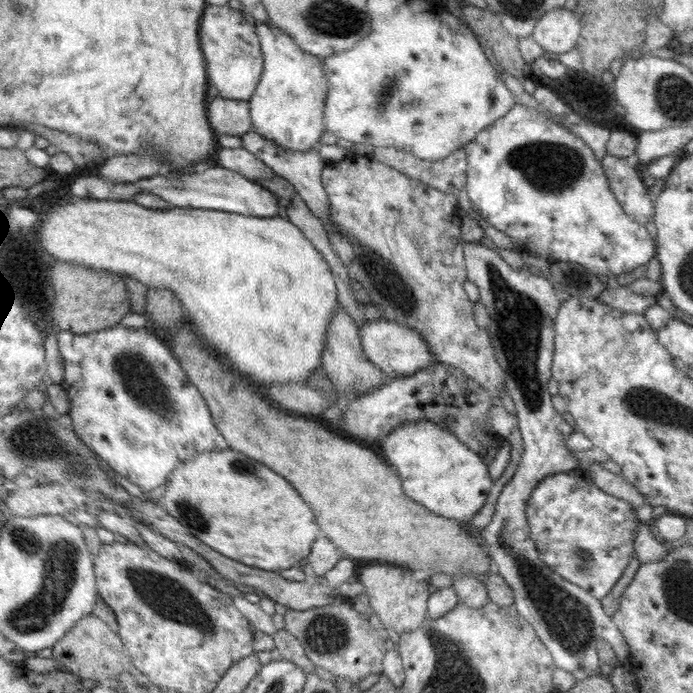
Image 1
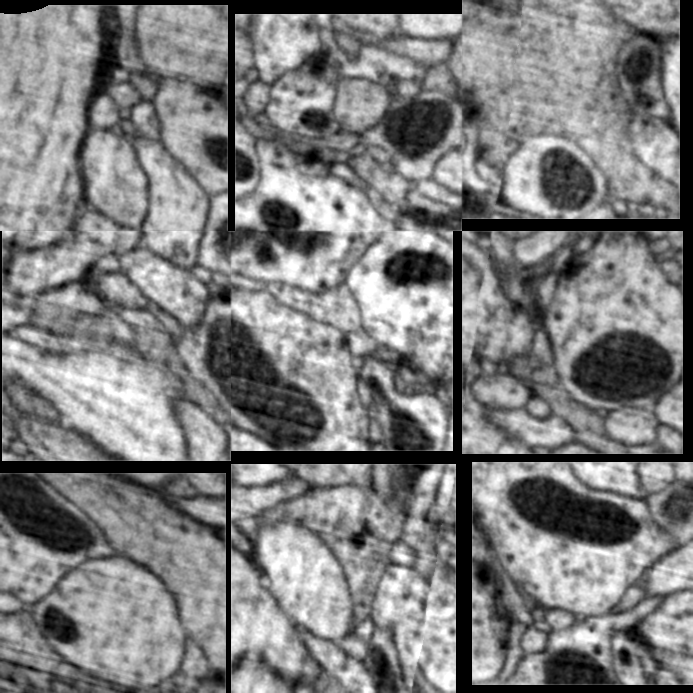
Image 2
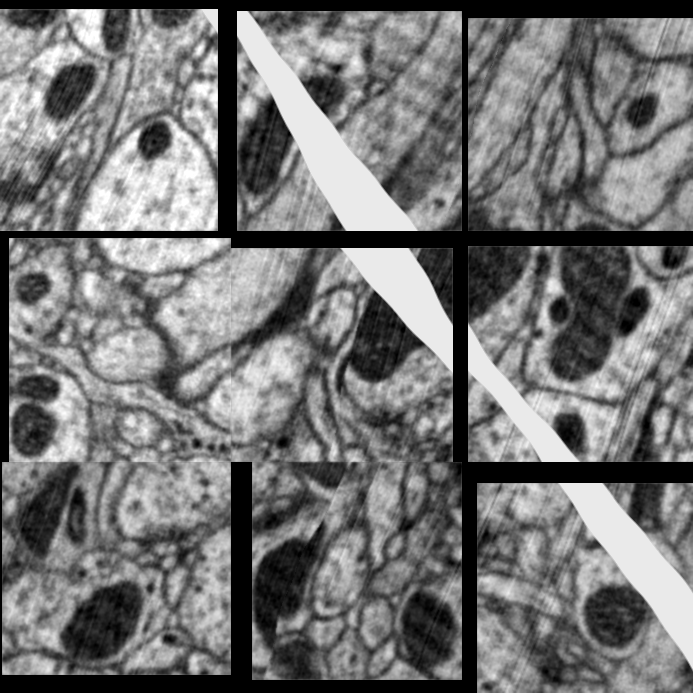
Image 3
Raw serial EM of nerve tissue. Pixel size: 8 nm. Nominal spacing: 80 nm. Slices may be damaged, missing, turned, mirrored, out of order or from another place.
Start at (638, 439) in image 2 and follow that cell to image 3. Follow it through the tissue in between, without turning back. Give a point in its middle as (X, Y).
(375, 621)

